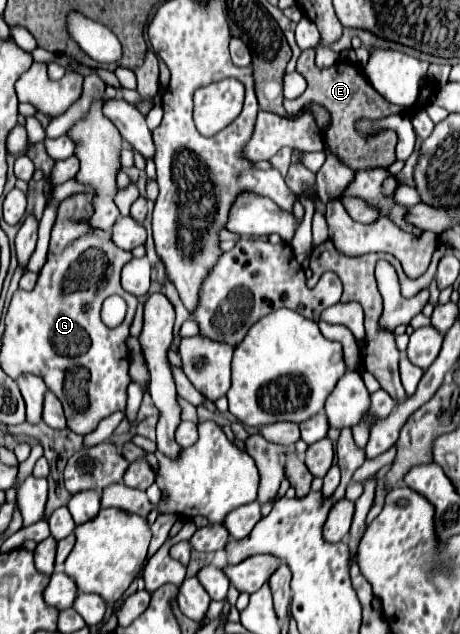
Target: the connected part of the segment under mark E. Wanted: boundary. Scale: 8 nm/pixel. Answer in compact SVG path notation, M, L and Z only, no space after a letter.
M305 50L305 52L301 52L301 56L297 60L295 70L305 76L307 90L297 100L285 100L285 110L287 110L289 116L301 114L311 104L323 106L331 114L331 122L329 122L327 132L325 132L327 144L353 170L385 168L391 162L395 162L395 147L398 141L396 132L387 130L387 132L381 132L377 136L371 136L371 138L363 140L355 132L355 120L359 120L363 116L367 116L367 118L385 118L389 114L401 114L403 108L397 108L395 104L389 104L381 94L377 94L375 88L359 72L359 68L349 64L347 60L341 60L337 64L333 64L331 68L319 70L313 62L313 50Z

